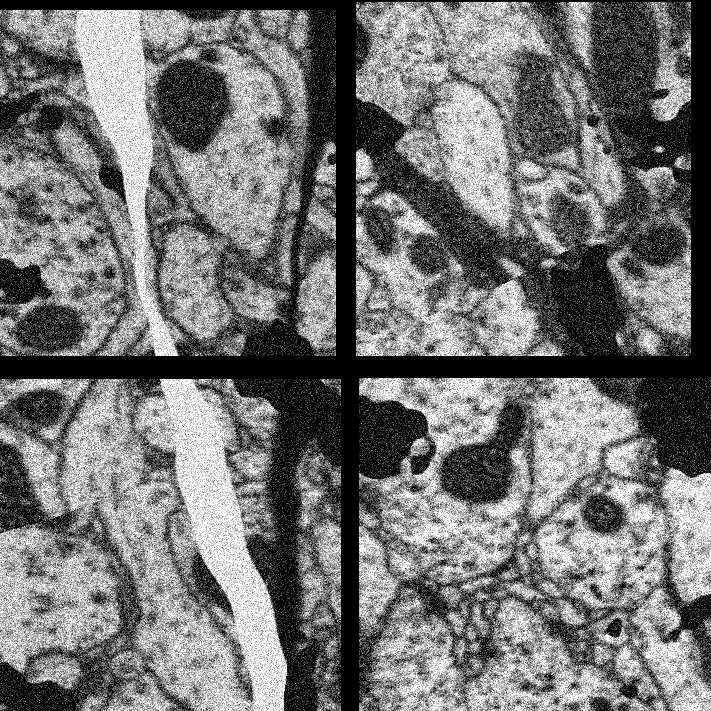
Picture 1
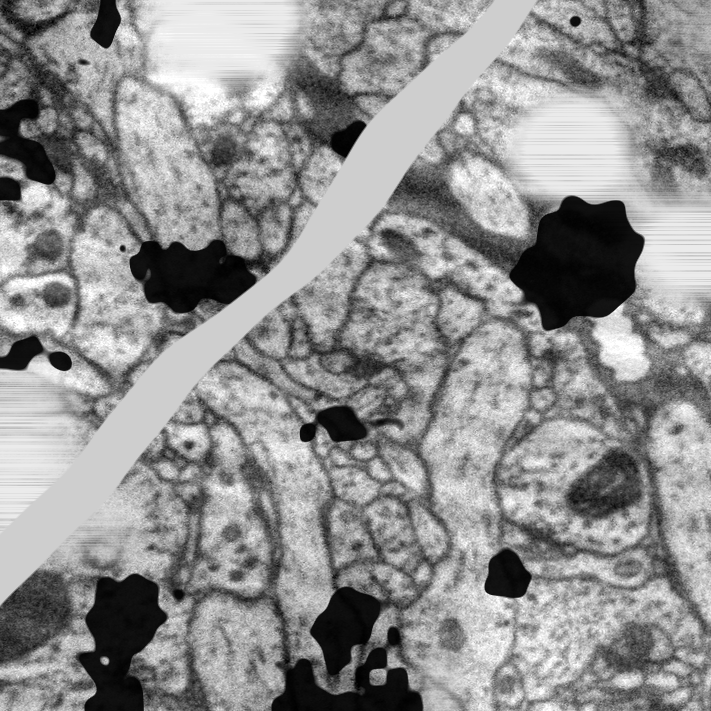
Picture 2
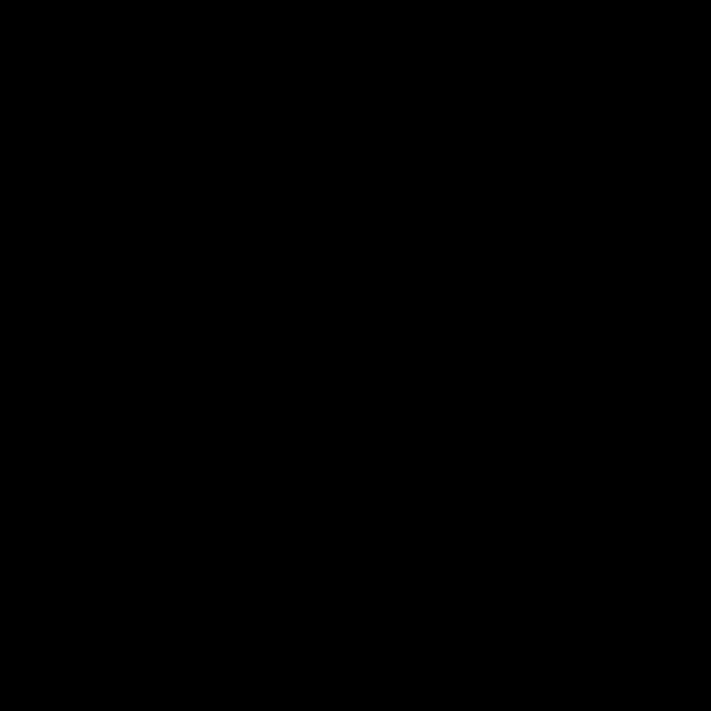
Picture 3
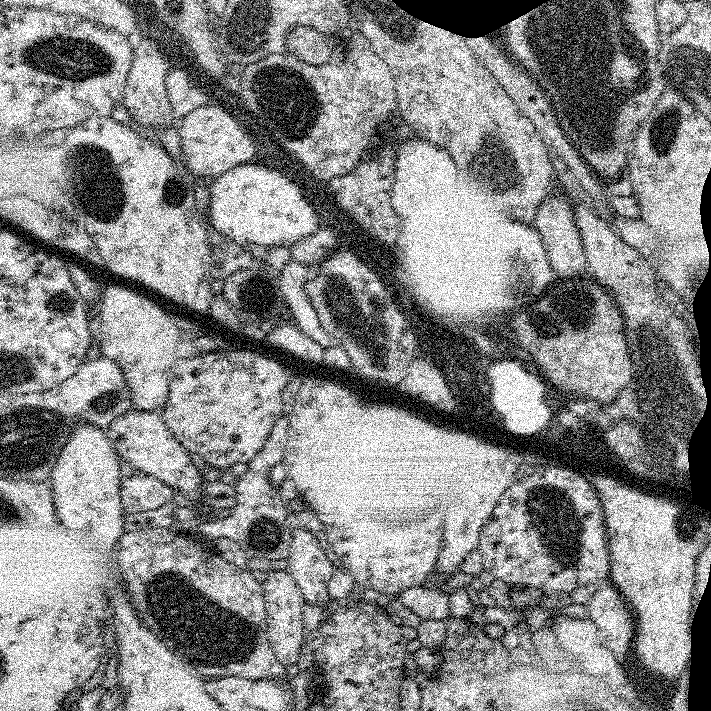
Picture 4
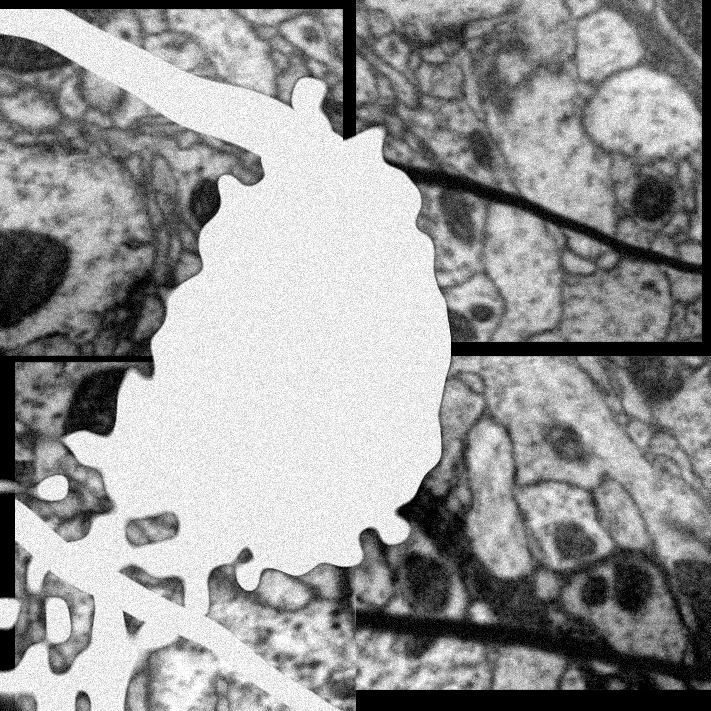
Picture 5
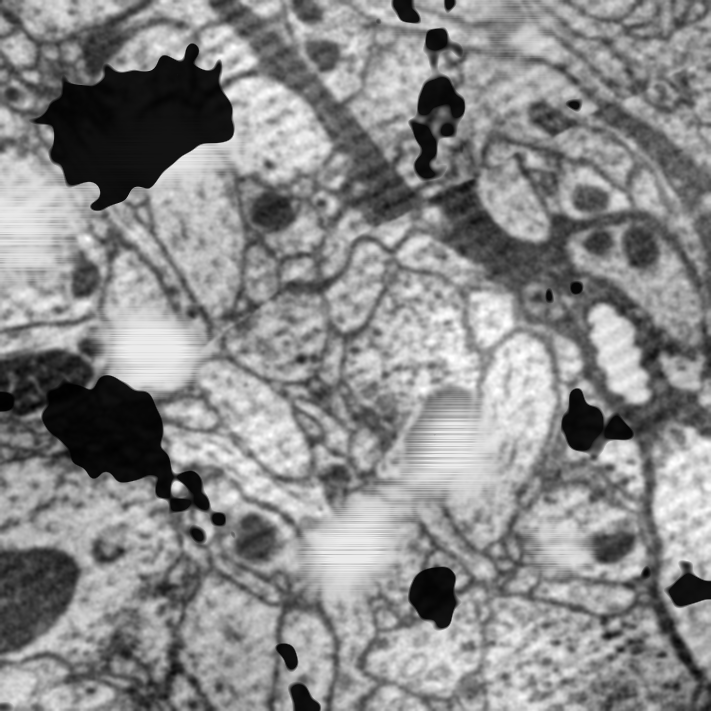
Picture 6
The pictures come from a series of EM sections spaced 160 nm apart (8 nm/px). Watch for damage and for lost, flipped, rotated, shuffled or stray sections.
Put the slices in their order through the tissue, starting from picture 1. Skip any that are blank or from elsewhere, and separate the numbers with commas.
1, 4, 5, 6, 2

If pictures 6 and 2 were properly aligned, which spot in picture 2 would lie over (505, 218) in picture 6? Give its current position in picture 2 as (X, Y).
(498, 197)

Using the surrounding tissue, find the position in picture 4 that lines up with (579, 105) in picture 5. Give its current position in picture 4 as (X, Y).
(157, 195)

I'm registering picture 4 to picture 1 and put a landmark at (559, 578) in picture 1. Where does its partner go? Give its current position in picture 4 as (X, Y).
(522, 583)

